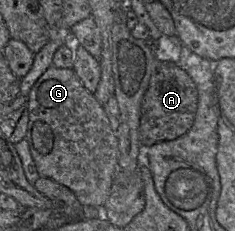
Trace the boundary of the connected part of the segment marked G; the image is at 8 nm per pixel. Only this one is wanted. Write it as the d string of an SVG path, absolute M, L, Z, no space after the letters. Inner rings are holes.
M50 66L33 85L26 107L29 123L25 139L40 177L68 187L82 205L103 207L119 159L118 138L103 105L85 88L73 68Z

